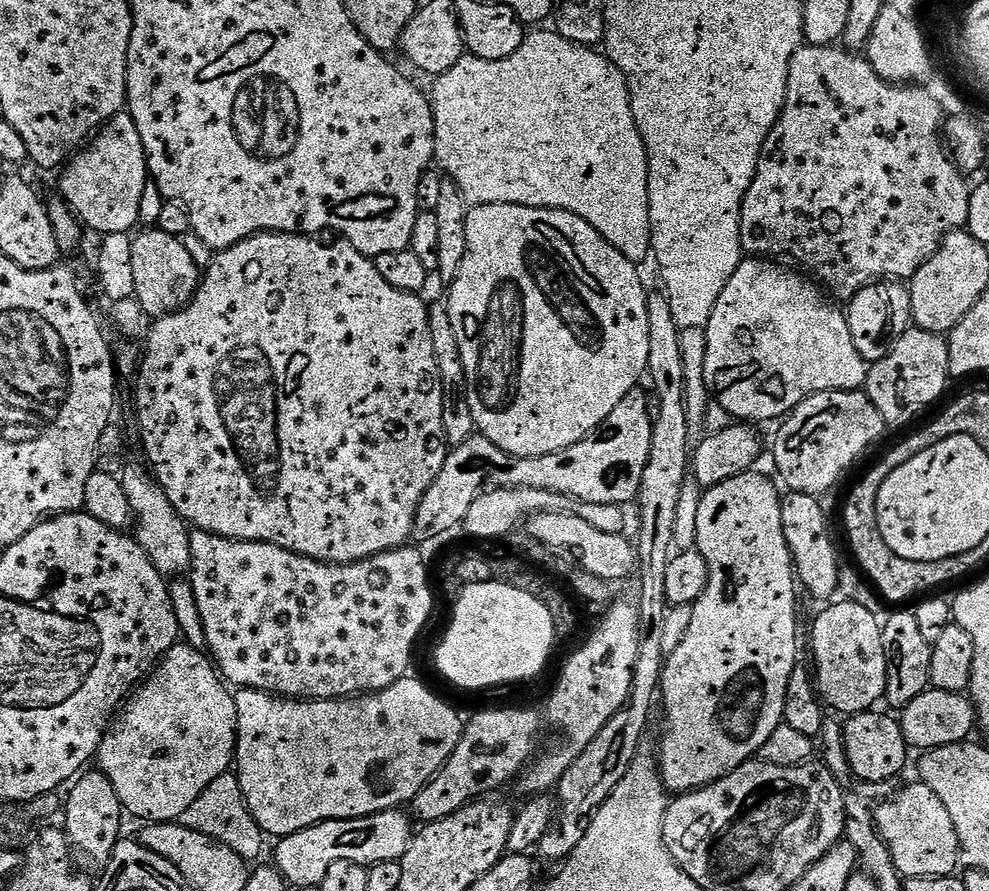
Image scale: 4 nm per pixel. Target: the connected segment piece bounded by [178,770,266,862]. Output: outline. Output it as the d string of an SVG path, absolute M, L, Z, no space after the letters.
M229 770L215 778L202 794L191 803L190 807L178 819L190 830L198 830L198 834L206 834L234 850L246 861L255 862L264 848L265 833L261 832L258 822L250 814L246 806L246 798L242 794L242 786L235 771Z

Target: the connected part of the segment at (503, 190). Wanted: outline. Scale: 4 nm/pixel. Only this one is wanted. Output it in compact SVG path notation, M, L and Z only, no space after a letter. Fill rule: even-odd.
M532 30L525 35L522 46L518 46L518 50L514 50L514 54L510 54L510 58L487 60L466 54L461 60L454 62L454 66L450 66L450 70L446 70L431 81L432 117L436 123L435 163L438 165L439 171L458 186L458 190L464 195L464 199L468 201L469 205L513 204L531 208L566 210L570 214L582 218L590 226L594 226L594 230L598 230L598 234L602 234L602 238L606 238L606 242L610 242L610 246L614 246L614 250L618 250L627 260L631 260L637 266L643 265L643 260L649 259L652 251L648 151L642 142L642 134L634 122L632 103L628 97L628 83L624 81L622 73L611 64L607 56L599 51L570 42L566 38L562 38L555 30L536 31L540 30Z

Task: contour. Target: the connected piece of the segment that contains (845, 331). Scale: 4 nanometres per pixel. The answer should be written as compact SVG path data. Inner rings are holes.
M744 258L741 259L740 265L738 266L738 270L734 270L734 278L730 278L730 282L726 282L726 290L722 290L722 294L718 298L718 302L714 306L714 314L710 318L710 322L708 323L708 327L705 331L704 337L706 338L706 342L708 345L706 346L706 366L704 367L704 379L707 381L711 391L713 392L715 401L716 398L719 404L730 414L733 419L742 421L742 422L751 422L754 424L759 424L758 422L766 422L768 420L774 420L776 418L781 419L790 413L793 409L797 407L797 405L801 404L806 397L813 396L814 394L822 393L822 392L855 392L857 390L863 389L868 382L868 370L869 365L865 364L864 359L862 358L862 354L858 354L858 350L854 350L854 338L850 338L850 326L848 325L848 318L845 314L845 311L840 307L840 309L835 308L838 307L831 299L826 300L824 298L825 293L809 278L802 277L786 268L782 268L776 264L775 261L767 260L764 258Z

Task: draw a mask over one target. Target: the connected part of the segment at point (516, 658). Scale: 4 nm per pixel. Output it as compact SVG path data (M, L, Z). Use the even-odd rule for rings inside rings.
M493 582L491 584L469 584L463 589L464 593L456 600L456 605L452 608L452 621L448 624L448 629L444 632L444 637L440 640L440 645L436 648L436 668L452 684L457 684L460 688L496 688L499 684L516 684L519 680L532 680L548 664L548 659L552 656L552 647L558 641L558 629L556 619L534 598L529 592L518 590L514 586L503 582Z

